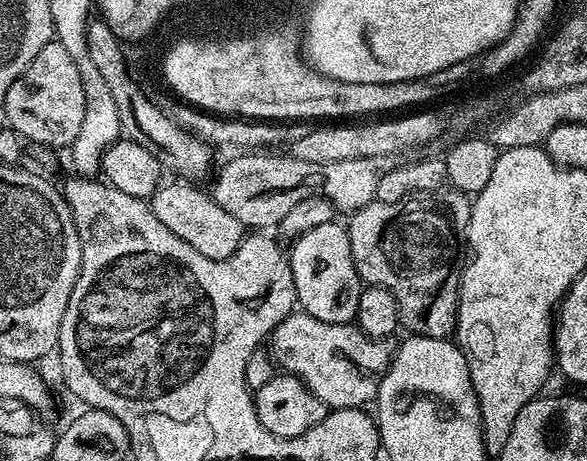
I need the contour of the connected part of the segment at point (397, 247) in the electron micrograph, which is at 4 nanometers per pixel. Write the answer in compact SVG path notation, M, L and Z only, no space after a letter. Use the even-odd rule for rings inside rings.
M441 189L413 195L412 198L397 203L368 202L351 212L349 219L352 220L347 220L346 223L350 253L354 257L354 269L360 275L361 284L385 287L390 293L394 293L400 314L400 327L408 330L408 333L435 339L455 336L462 274L460 246L465 246L472 212L469 196L455 189Z

